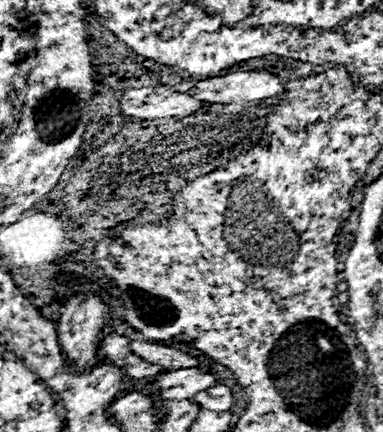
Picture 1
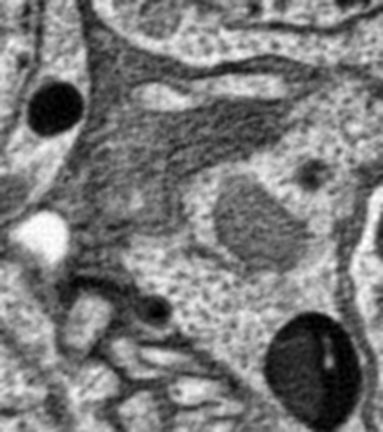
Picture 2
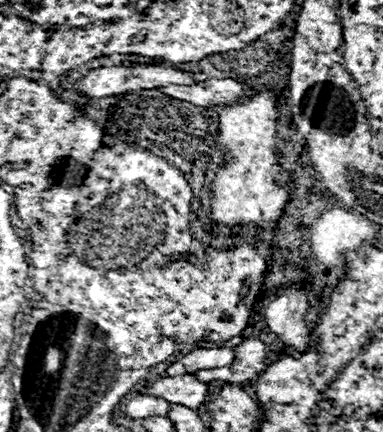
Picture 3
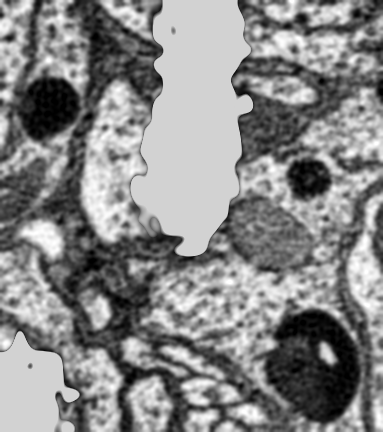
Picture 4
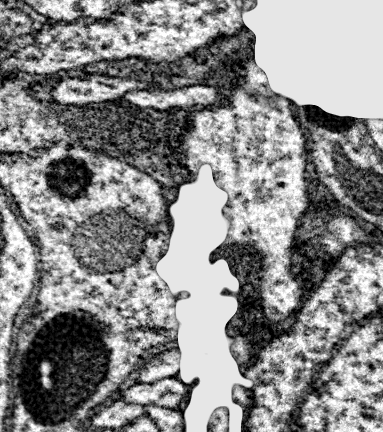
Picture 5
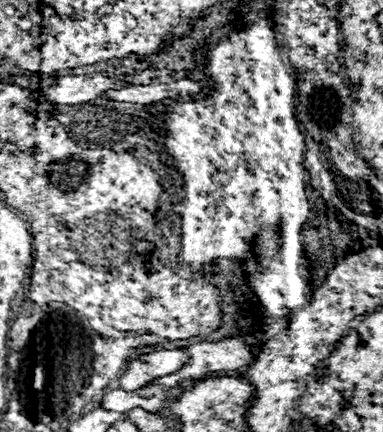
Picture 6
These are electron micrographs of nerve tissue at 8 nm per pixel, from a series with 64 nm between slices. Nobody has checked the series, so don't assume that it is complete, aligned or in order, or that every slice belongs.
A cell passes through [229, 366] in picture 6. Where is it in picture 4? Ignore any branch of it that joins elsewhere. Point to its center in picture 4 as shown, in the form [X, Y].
[135, 353]

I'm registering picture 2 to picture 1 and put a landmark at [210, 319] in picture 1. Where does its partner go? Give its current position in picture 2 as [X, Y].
[205, 317]

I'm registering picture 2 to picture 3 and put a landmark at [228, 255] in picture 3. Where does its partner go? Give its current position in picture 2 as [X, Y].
[154, 251]

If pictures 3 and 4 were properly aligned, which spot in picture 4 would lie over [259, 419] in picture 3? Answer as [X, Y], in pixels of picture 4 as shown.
[117, 411]

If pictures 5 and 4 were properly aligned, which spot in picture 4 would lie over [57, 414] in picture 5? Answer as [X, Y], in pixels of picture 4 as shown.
[320, 407]

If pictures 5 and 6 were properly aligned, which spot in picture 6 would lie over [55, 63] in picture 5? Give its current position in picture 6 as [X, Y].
[61, 62]

